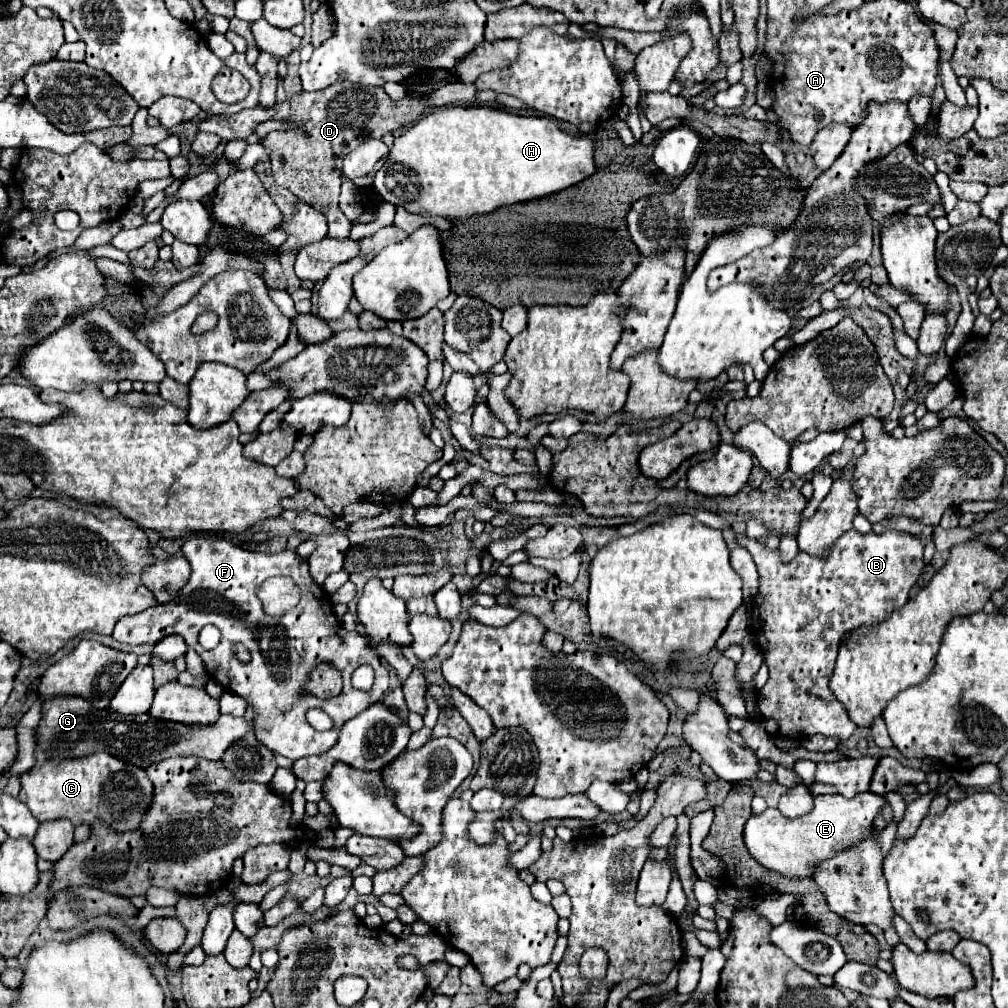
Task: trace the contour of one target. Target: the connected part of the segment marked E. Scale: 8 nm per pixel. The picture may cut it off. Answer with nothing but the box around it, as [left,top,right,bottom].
[744,791,886,877]

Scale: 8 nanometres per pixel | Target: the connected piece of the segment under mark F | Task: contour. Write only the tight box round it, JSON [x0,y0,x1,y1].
[112,537,388,761]

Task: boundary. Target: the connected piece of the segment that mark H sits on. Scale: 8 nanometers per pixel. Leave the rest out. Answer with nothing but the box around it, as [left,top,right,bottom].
[374,107,596,221]

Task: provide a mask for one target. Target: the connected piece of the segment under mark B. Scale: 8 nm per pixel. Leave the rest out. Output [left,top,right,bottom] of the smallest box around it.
[736,529,924,741]

